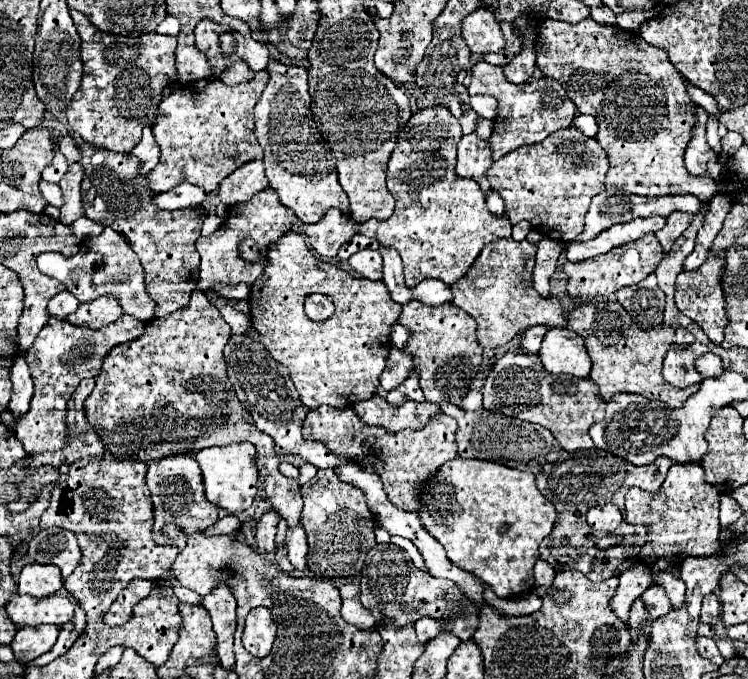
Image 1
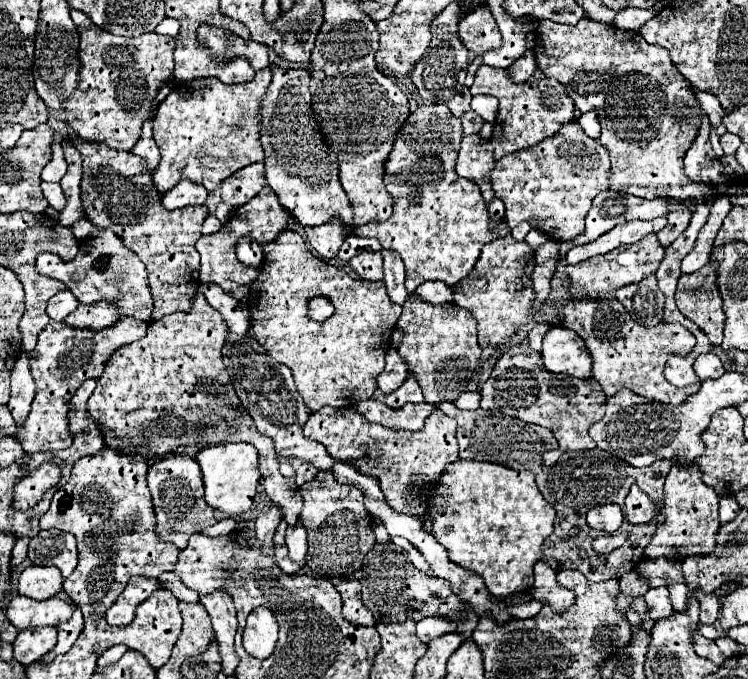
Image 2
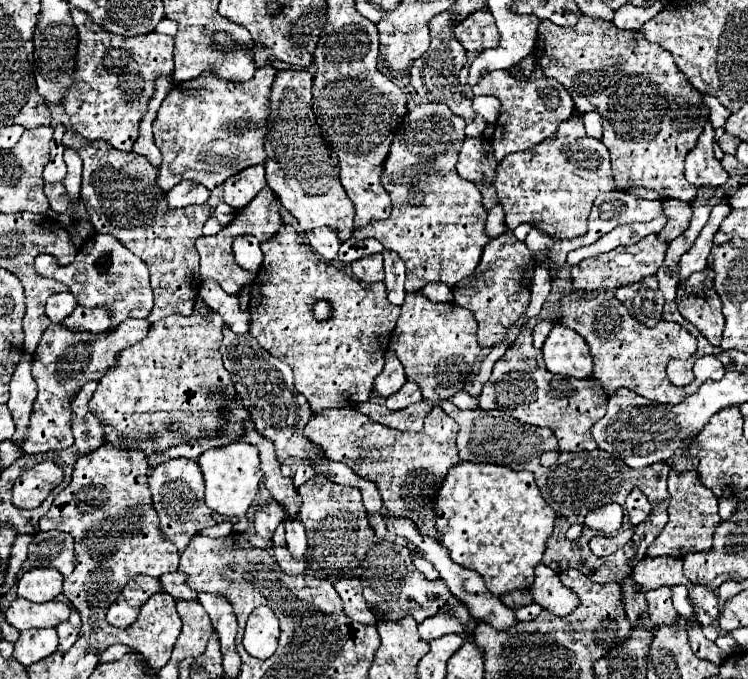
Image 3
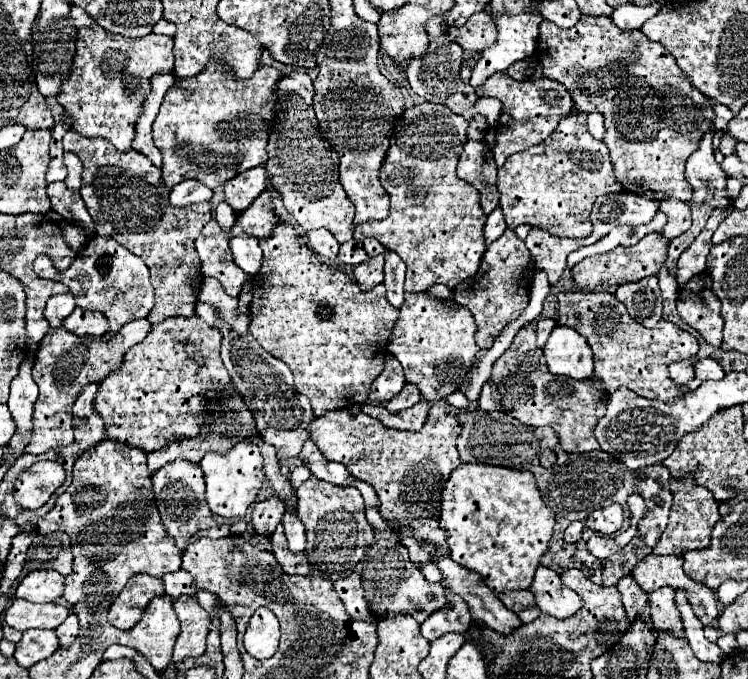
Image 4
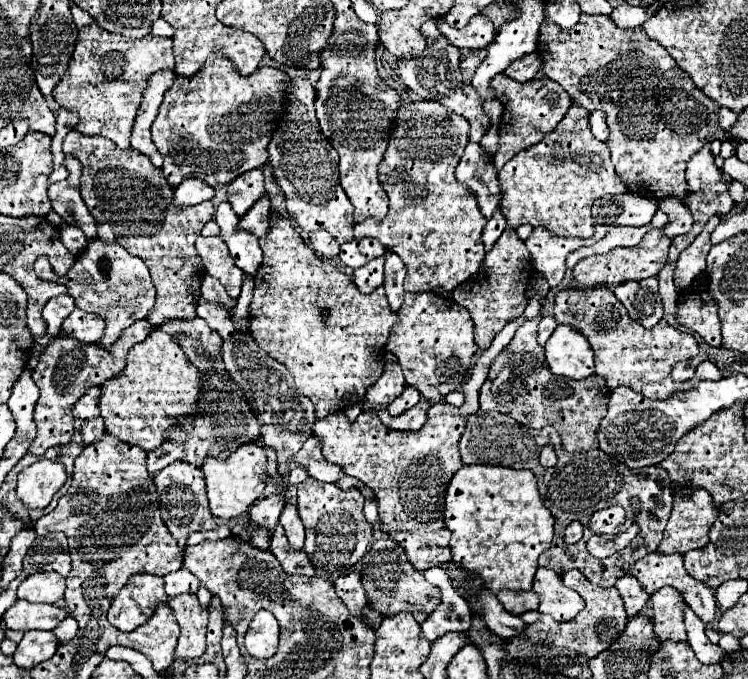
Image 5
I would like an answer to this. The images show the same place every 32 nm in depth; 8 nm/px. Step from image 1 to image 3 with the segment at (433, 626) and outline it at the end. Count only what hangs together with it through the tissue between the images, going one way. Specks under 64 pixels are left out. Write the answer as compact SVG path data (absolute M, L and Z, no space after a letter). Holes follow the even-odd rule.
M458 602L458 606L452 612L440 612L436 616L420 622L418 632L426 642L430 642L430 640L436 640L436 638L440 638L444 634L450 634L450 632L462 634L464 624L468 624L468 620L470 620L468 608L462 602Z

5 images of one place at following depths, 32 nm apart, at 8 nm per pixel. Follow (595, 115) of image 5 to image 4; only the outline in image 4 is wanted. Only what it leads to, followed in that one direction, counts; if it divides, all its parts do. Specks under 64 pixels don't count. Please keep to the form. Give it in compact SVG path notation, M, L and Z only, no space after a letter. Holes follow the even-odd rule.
M600 112L588 114L588 132L590 132L596 140L604 140L606 128L604 128L604 116L602 116Z

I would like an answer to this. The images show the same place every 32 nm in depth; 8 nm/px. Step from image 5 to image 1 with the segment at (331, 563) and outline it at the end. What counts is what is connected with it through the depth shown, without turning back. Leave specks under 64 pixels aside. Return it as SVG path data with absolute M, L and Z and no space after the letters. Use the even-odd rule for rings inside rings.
M332 468L318 470L318 474L302 488L304 510L300 524L308 534L308 568L316 578L354 578L362 566L368 550L376 544L374 526L376 520L366 506L366 496L360 488L340 482Z

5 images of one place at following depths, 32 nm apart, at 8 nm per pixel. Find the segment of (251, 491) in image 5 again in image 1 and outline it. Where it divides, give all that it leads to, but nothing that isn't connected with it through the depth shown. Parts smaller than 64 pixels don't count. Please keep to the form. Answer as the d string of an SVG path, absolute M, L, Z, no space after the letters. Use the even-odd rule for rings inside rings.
M250 442L204 448L196 454L196 460L204 476L208 502L216 504L218 508L234 516L252 506L254 496L256 496L256 484L258 484L258 468L256 468L256 450Z

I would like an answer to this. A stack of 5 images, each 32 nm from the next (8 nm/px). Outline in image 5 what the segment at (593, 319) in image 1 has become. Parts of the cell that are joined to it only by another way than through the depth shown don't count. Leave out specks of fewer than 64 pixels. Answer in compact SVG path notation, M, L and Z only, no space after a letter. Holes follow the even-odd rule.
M566 288L556 294L554 300L554 318L560 324L574 326L582 332L596 358L596 374L606 378L608 388L614 390L618 386L634 388L642 392L646 398L664 400L672 392L690 390L698 380L676 382L670 372L676 362L688 360L698 354L698 342L692 334L682 332L670 326L666 320L660 320L652 330L646 330L638 322L634 322L622 302L608 288Z

